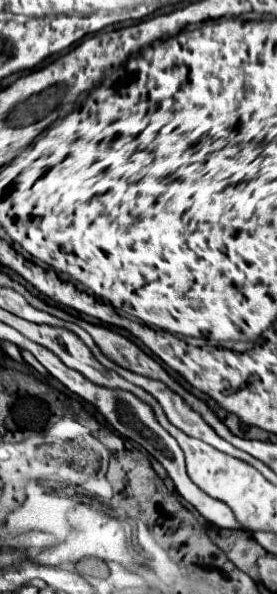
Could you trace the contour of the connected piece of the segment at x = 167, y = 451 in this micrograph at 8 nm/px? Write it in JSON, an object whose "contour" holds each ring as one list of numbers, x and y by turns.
{"contour":[[43,354,43,358,37,358,37,360,39,360,39,362,51,372,51,376,55,376,65,388,69,388,71,392,75,392,77,396,81,396,83,400,87,400,89,404,93,404,93,406,103,414,103,418,105,418,121,436,135,440,135,442,141,444,157,462,161,462,161,466,167,470,167,474,169,474,171,480,175,482,175,488,179,490,179,494,181,494,189,504,193,504,203,518,207,518,209,522,213,522,213,524,219,526,219,528,241,530,241,524,235,520,233,512,231,512,229,508,225,508,225,504,215,504,215,498,207,496,203,490,199,490,199,488,191,482,191,478,187,476,185,466,183,466,183,452,179,450,179,444,175,442,175,438,173,438,169,432,165,432,165,430,159,426,159,422,155,420,151,408,149,408,145,402,141,402,141,400,139,400,137,396,133,396,131,392,125,392,125,390,107,390,107,388,103,388,103,386,91,384,87,378,83,378,83,376,77,374,75,370,67,368,59,358,55,358,55,354]]}

